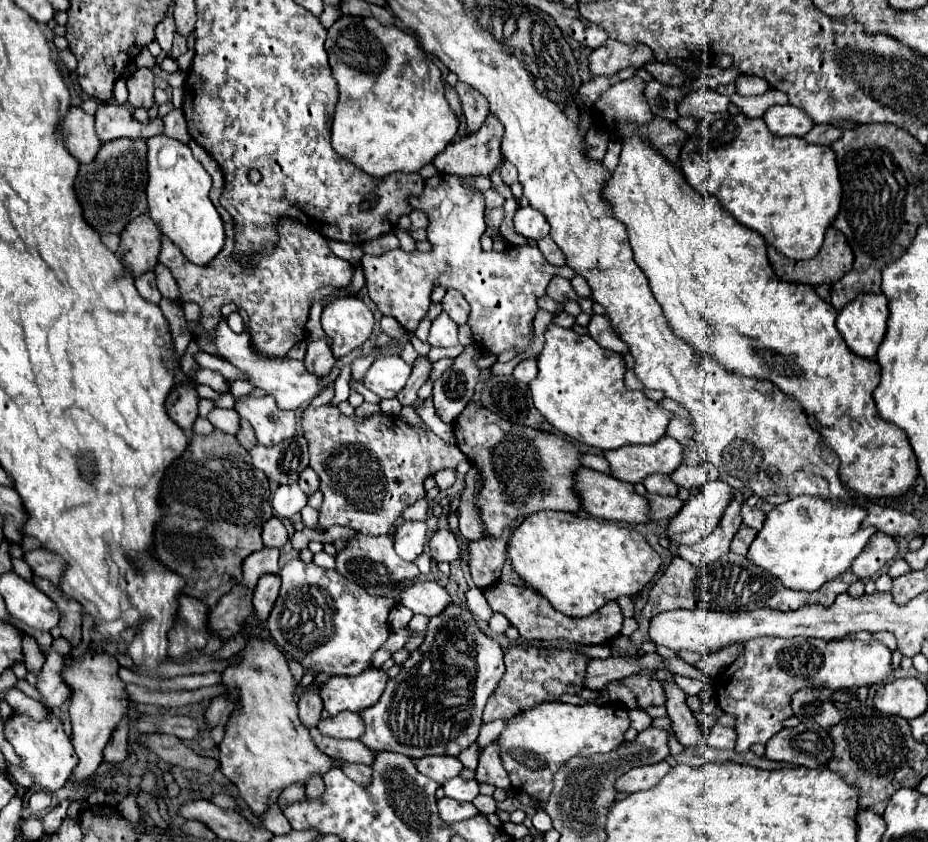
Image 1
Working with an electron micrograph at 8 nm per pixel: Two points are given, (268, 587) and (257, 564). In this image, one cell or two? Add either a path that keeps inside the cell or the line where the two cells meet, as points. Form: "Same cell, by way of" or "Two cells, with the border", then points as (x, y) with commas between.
Two cells, with the border (252, 593), (253, 590), (256, 588), (257, 582), (260, 580), (260, 577), (262, 577), (262, 575), (279, 574)

